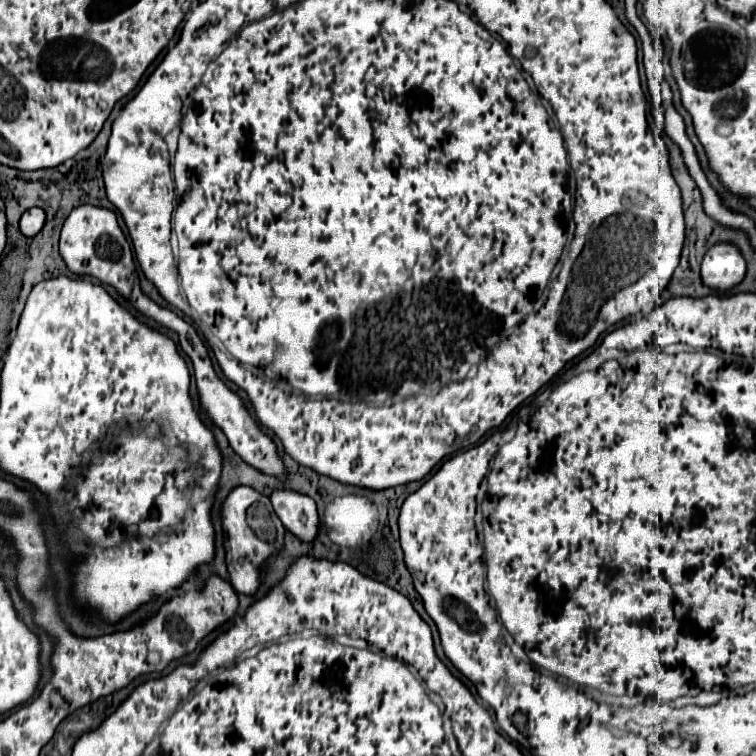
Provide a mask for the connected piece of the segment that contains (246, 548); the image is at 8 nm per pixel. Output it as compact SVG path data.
M237 486L235 490L229 492L229 496L223 500L223 506L221 506L221 524L225 530L225 544L223 544L225 564L227 564L233 588L243 594L255 594L255 590L259 586L259 570L257 568L265 562L265 558L269 558L277 550L275 544L259 540L255 536L255 532L245 522L245 512L253 502L263 502L265 506L271 504L269 498L259 494L257 490L251 490L249 486Z

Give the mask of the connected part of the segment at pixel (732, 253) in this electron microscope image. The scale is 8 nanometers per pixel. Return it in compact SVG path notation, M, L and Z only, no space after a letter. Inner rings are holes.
M733 242L711 246L701 264L703 284L715 290L729 290L745 276L745 258Z

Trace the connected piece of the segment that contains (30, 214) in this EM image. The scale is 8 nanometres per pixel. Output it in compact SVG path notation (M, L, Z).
M29 208L23 212L21 220L19 220L19 228L25 236L35 236L45 222L45 212L41 208Z

